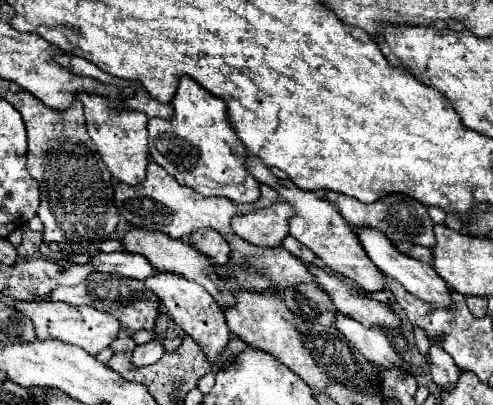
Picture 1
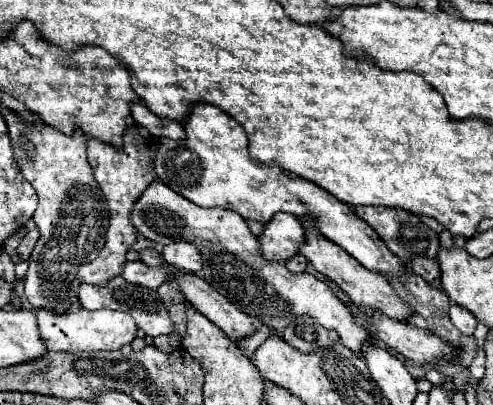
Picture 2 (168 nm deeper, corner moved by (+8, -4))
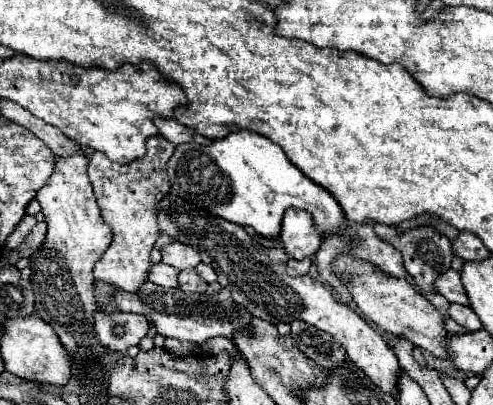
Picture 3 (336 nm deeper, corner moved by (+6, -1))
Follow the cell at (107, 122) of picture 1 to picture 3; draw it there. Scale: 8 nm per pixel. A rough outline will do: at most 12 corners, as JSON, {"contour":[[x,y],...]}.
{"contour":[[156,134],[120,166],[92,152],[88,176],[112,242],[94,278],[138,290],[170,192],[174,144]]}

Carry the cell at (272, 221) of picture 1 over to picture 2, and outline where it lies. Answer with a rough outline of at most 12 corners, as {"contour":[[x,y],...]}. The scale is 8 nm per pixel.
{"contour":[[276,213],[258,239],[268,261],[286,263],[306,235],[294,215]]}

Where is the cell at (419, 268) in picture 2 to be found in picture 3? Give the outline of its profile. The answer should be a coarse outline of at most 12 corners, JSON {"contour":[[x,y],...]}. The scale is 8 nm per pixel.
{"contour":[[448,270],[434,280],[434,290],[448,302],[468,304],[460,274]]}

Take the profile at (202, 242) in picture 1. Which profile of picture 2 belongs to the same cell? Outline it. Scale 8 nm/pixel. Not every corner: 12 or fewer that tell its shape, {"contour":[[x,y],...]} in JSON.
{"contour":[[186,241],[166,245],[168,265],[198,273],[202,269],[196,245]]}

